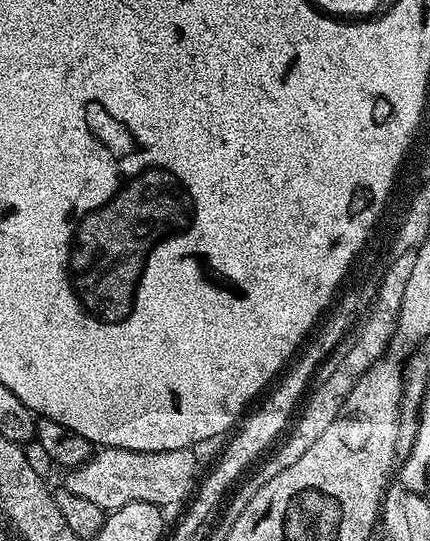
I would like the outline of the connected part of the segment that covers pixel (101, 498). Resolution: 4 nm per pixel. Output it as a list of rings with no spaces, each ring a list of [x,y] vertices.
[[[101,447],[84,464],[64,475],[66,477],[62,487],[63,490],[74,493],[74,497],[94,501],[94,505],[101,507],[105,513],[117,511],[122,509],[122,505],[131,503],[149,503],[168,509],[171,503],[183,504],[193,494],[198,483],[196,453],[192,449],[146,453],[117,447]]]

